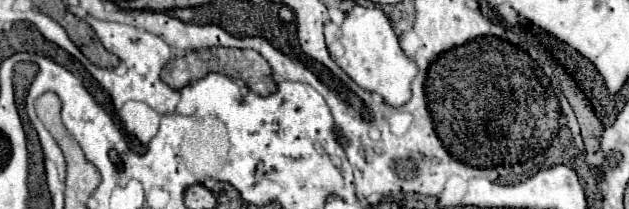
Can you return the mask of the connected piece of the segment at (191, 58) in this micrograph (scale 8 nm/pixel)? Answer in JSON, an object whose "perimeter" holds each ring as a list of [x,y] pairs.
{"perimeter":[[[208,47],[208,49],[196,49],[196,51],[188,51],[186,55],[182,57],[172,57],[164,69],[162,69],[162,81],[166,85],[170,85],[172,89],[182,89],[186,83],[192,83],[200,77],[204,77],[206,73],[210,71],[216,71],[216,73],[222,73],[226,77],[232,77],[232,79],[240,79],[244,81],[250,91],[258,93],[258,95],[270,95],[276,91],[276,83],[272,79],[272,71],[270,71],[270,65],[266,63],[266,59],[254,51],[254,49],[230,49],[230,47]]]}

